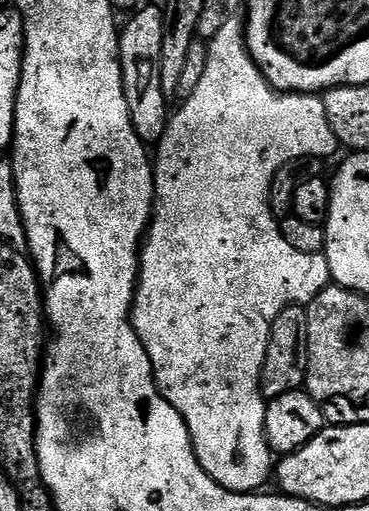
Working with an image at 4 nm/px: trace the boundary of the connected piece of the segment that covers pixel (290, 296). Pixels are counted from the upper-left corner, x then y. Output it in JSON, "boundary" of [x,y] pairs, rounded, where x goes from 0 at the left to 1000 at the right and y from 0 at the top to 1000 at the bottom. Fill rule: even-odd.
{"boundary":[[[637,31],[618,39],[618,47],[607,47],[607,55],[596,55],[596,63],[585,63],[580,74],[566,76],[564,82],[564,125],[553,133],[553,151],[542,157],[542,164],[531,164],[531,180],[501,186],[493,209],[482,217],[458,225],[450,256],[431,278],[423,280],[423,294],[428,294],[428,309],[415,311],[412,323],[417,329],[417,415],[407,429],[407,440],[396,454],[396,464],[385,476],[379,491],[379,519],[374,523],[374,571],[363,579],[363,605],[358,609],[358,628],[363,632],[363,646],[374,652],[377,665],[390,673],[390,681],[401,689],[401,697],[417,714],[417,742],[428,753],[434,769],[455,783],[455,791],[466,791],[466,798],[477,798],[477,806],[488,806],[488,814],[504,826],[504,836],[515,847],[515,859],[526,871],[531,885],[531,900],[542,908],[542,916],[553,916],[553,924],[564,924],[564,932],[575,932],[575,939],[585,939],[585,947],[596,947],[612,959],[626,959],[642,967],[672,967],[680,963],[699,963],[713,957],[710,951],[721,941],[734,941],[737,935],[737,904],[732,912],[732,896],[737,898],[737,883],[732,871],[721,867],[721,840],[715,838],[715,814],[721,812],[724,781],[710,777],[710,714],[721,703],[721,683],[726,681],[726,665],[737,650],[737,634],[748,626],[748,618],[759,618],[759,611],[770,611],[778,603],[805,601],[810,595],[837,595],[859,575],[864,575],[881,560],[897,558],[900,546],[894,540],[894,526],[889,524],[889,509],[881,495],[873,493],[832,493],[824,489],[805,489],[791,485],[791,477],[780,477],[780,470],[770,470],[764,460],[764,444],[756,429],[748,425],[740,411],[732,409],[732,362],[748,344],[748,337],[764,325],[778,325],[783,317],[808,317],[818,309],[883,309],[892,301],[905,301],[921,294],[921,280],[916,268],[905,264],[905,245],[894,241],[889,219],[883,217],[883,202],[862,184],[791,184],[783,180],[756,180],[734,168],[732,159],[710,145],[710,131],[688,119],[678,98],[667,90],[667,45],[653,33]]]}

